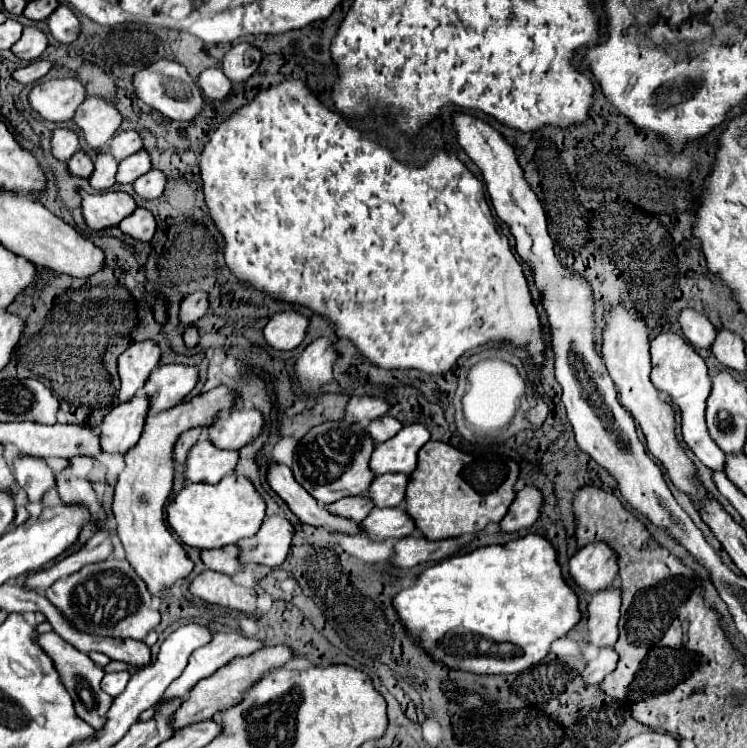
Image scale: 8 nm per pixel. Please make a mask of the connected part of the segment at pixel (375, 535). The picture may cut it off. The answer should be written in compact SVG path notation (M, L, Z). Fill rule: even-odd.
M402 507L394 509L374 509L370 515L360 523L362 535L372 541L386 541L386 539L402 539L414 533L414 523L410 515Z

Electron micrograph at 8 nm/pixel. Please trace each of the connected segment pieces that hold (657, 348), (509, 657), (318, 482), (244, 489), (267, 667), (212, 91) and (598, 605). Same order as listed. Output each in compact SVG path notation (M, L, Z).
M660 333L658 337L652 339L650 343L652 351L652 373L650 381L654 383L656 389L662 389L664 393L670 395L672 403L678 405L680 417L682 417L682 437L686 445L694 451L694 455L710 469L724 471L724 453L720 447L712 441L708 435L706 423L704 423L704 409L706 409L706 399L710 395L710 375L704 359L696 353L688 341L676 333Z
M538 535L508 541L506 545L478 547L466 555L448 557L420 573L418 581L394 597L394 611L410 639L434 661L454 671L476 675L508 675L524 671L546 657L550 643L564 637L578 621L578 597L562 579L552 543Z
M350 419L328 421L318 427L312 427L298 443L294 451L292 473L294 479L322 507L326 507L342 497L356 497L370 487L374 475L370 475L370 467L366 467L366 463L372 451L374 451L374 443L370 443L370 437L366 435L360 423L350 423Z
M226 475L220 483L188 483L168 505L166 521L180 537L182 545L194 549L214 549L234 545L244 537L252 537L266 519L264 499L256 493L254 485L240 475Z
M276 645L276 647L262 647L256 653L242 657L242 659L234 659L234 663L228 663L226 667L222 667L222 671L216 671L216 675L212 675L210 679L202 679L202 683L198 683L198 687L194 687L190 691L190 695L186 695L186 699L182 699L182 705L172 715L172 723L170 723L172 731L178 731L178 729L192 725L192 723L212 719L218 711L238 703L238 699L242 699L242 695L252 687L254 681L258 681L268 671L282 667L292 657L294 655L286 645Z
M204 69L196 83L208 99L224 99L230 91L230 79L220 69Z
M618 589L594 593L586 609L586 641L594 647L614 647L618 641L620 595Z

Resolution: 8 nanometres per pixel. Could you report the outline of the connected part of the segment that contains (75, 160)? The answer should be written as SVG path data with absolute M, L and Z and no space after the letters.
M84 151L74 153L74 157L68 161L68 173L74 175L74 177L84 177L84 179L86 179L92 169L94 169L92 159L90 159L90 155L86 155Z

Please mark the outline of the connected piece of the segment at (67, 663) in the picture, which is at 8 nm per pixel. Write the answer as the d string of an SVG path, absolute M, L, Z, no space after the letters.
M54 631L50 633L44 633L38 637L38 645L44 649L44 653L52 659L54 663L54 669L58 671L60 675L60 681L64 683L66 691L70 693L72 701L74 701L74 707L76 707L76 713L78 717L82 717L88 725L92 725L94 729L102 727L102 723L106 721L106 711L110 709L110 703L112 703L112 697L106 695L102 689L100 689L100 681L104 677L104 669L100 669L98 665L92 663L92 659L74 649L70 643L66 643L60 635L56 635Z

